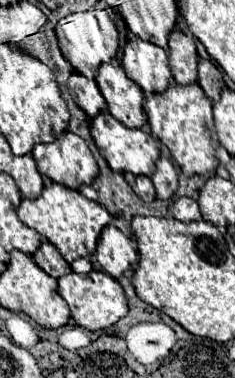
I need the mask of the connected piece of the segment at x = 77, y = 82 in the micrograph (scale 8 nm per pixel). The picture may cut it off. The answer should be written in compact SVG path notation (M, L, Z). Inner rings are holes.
M72 73L68 79L68 91L70 91L72 99L76 101L76 105L80 109L84 109L90 117L94 117L106 109L106 101L94 79L86 79L80 73Z

